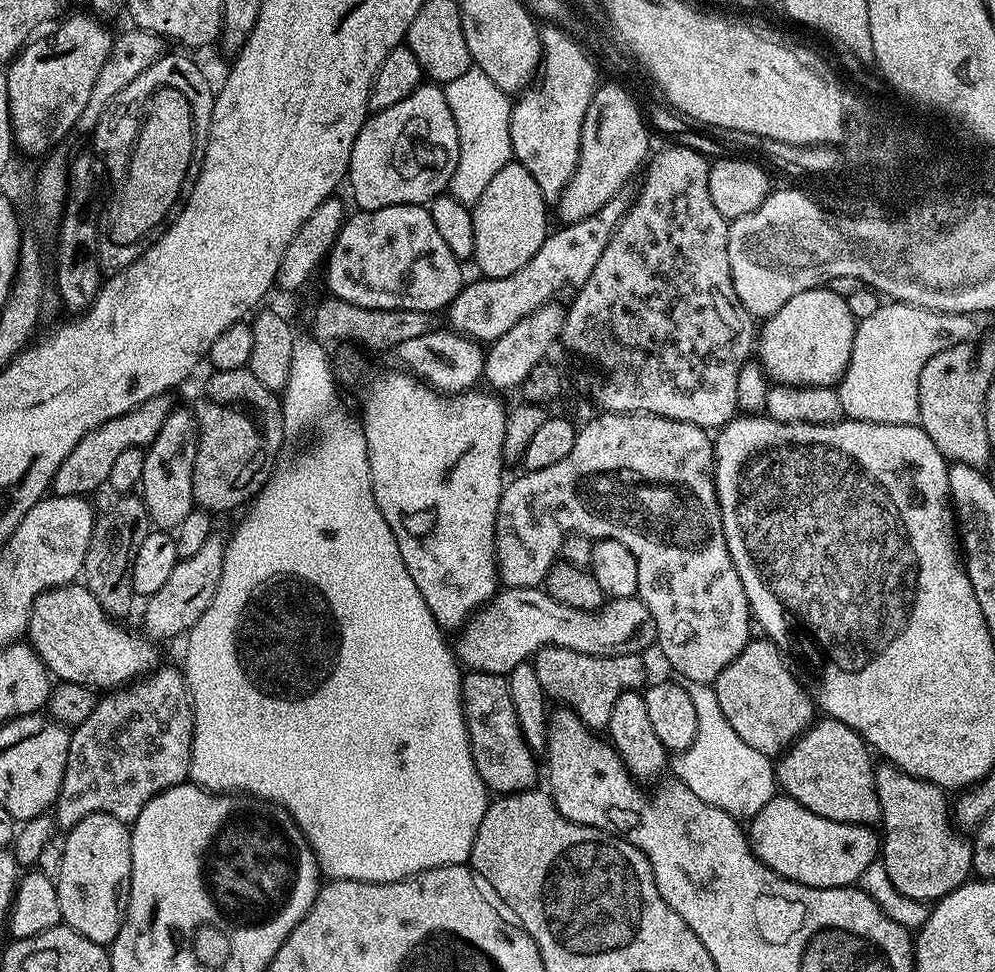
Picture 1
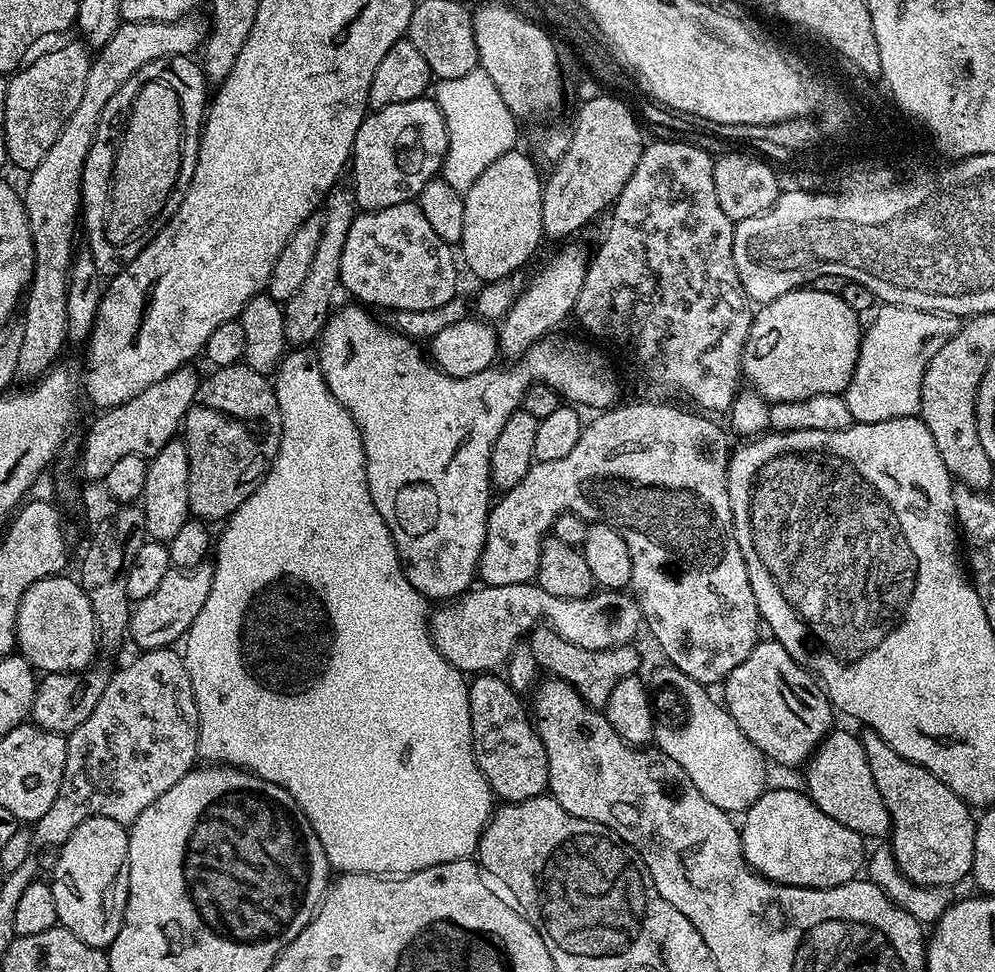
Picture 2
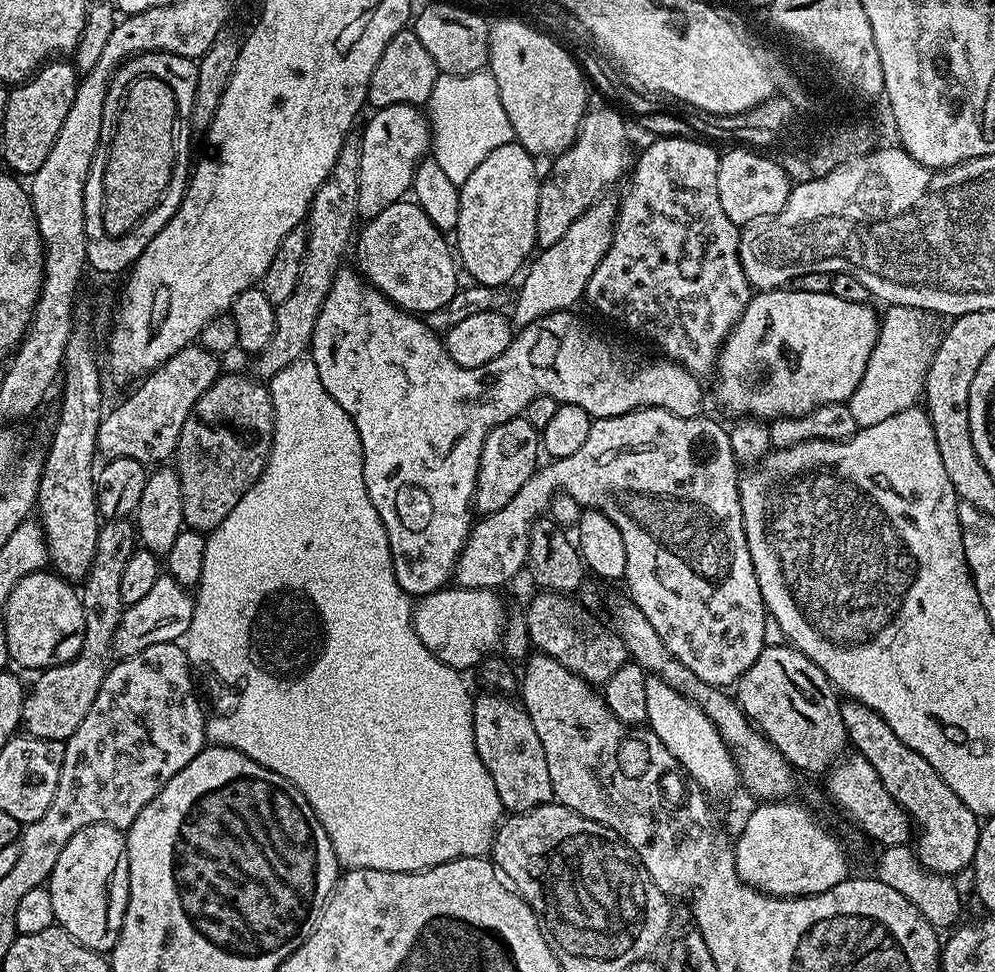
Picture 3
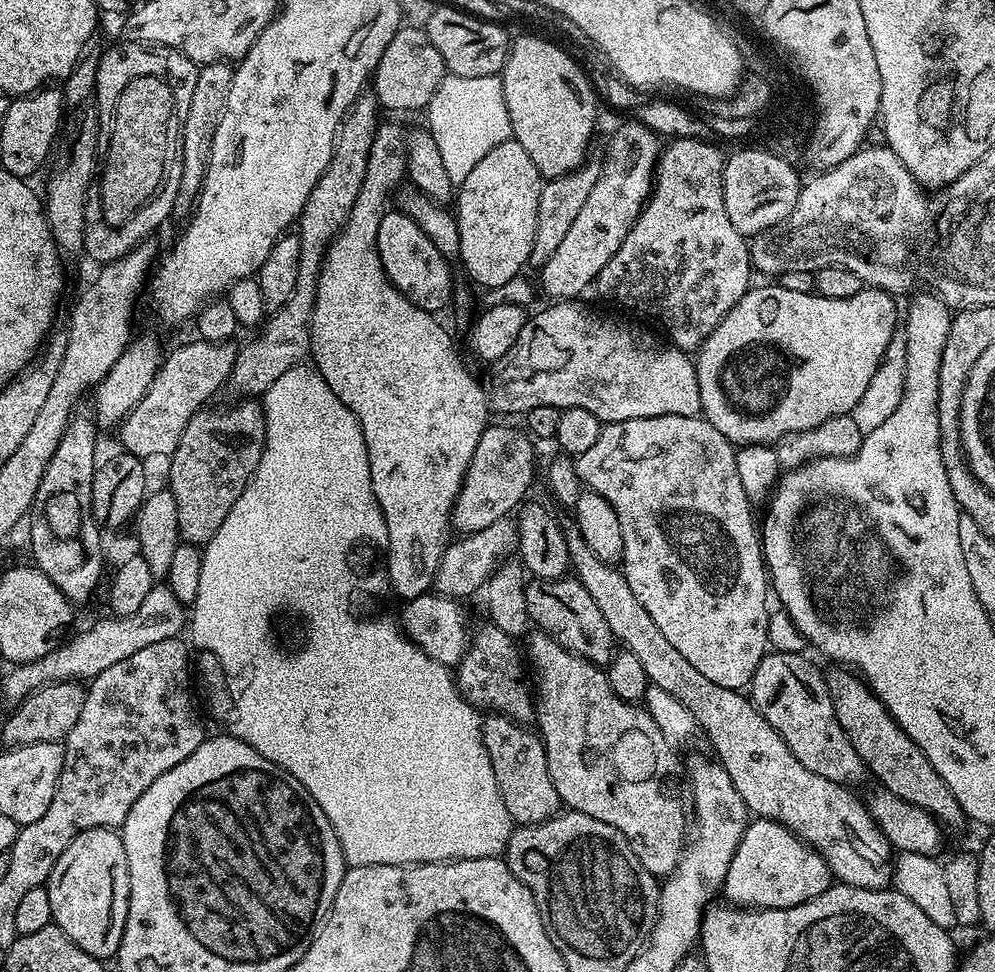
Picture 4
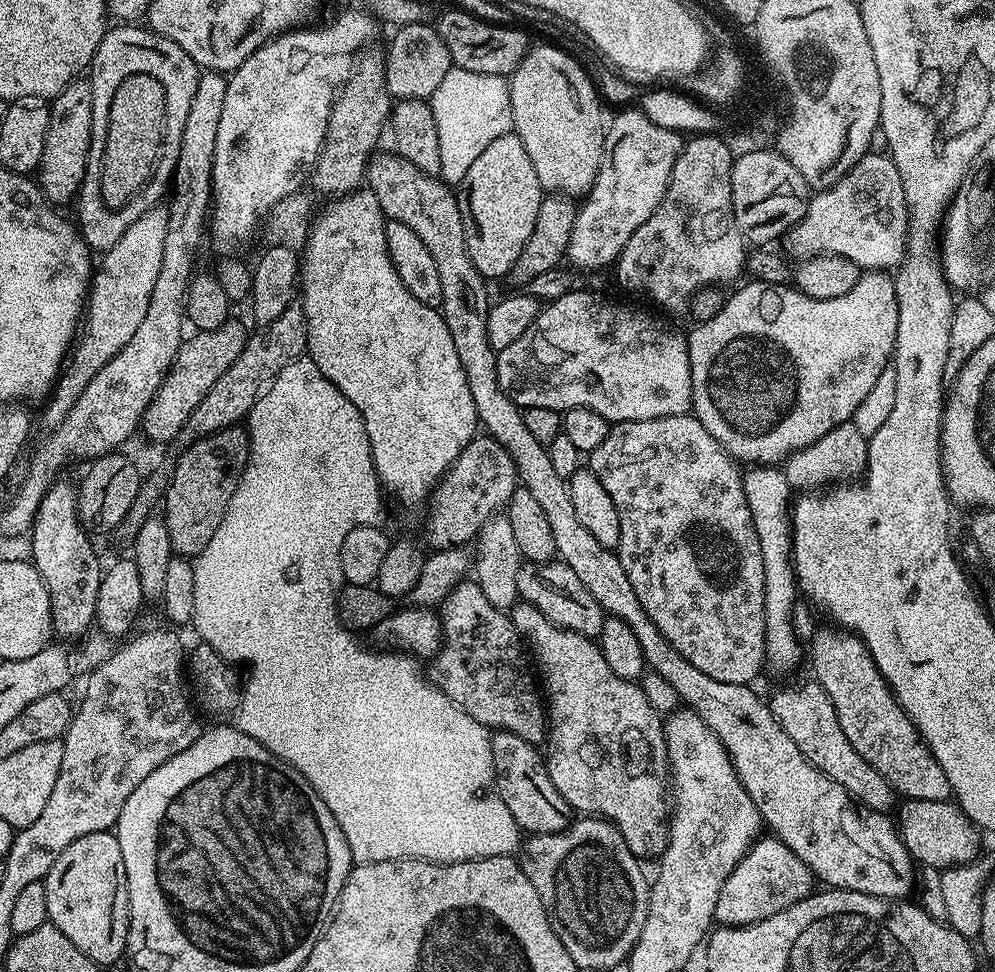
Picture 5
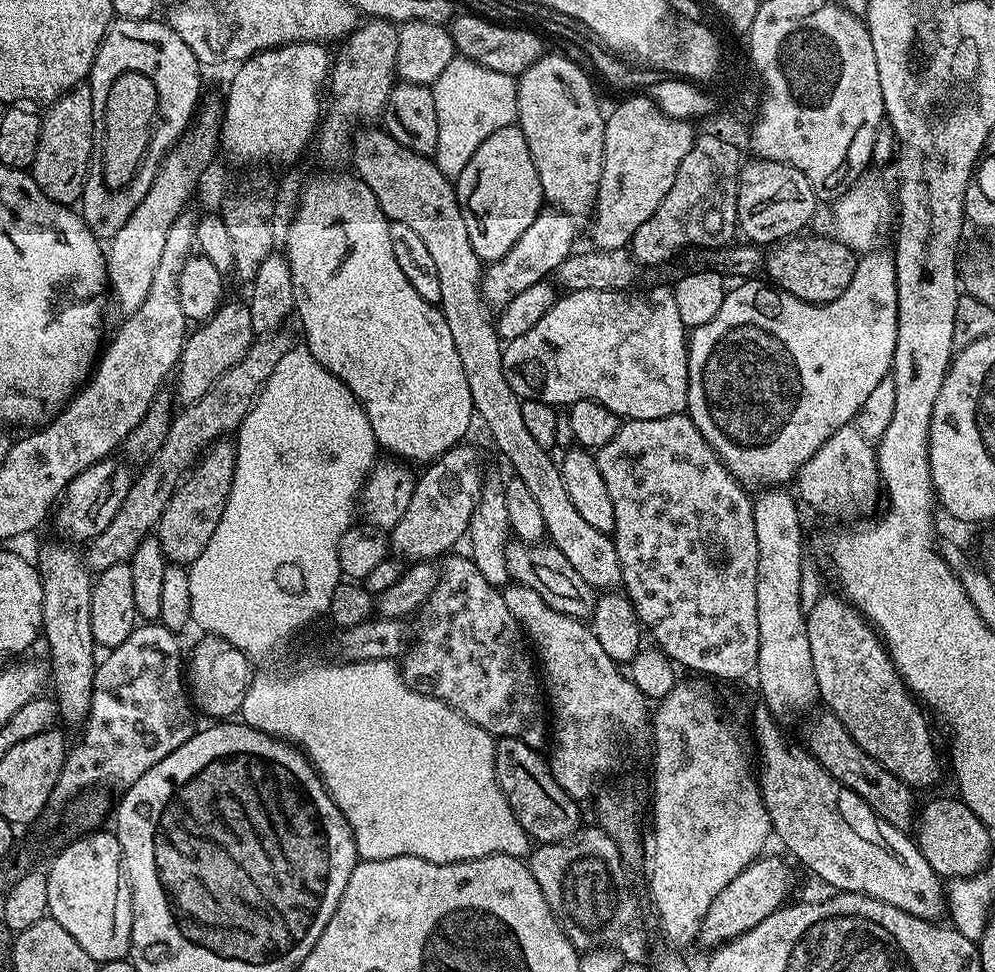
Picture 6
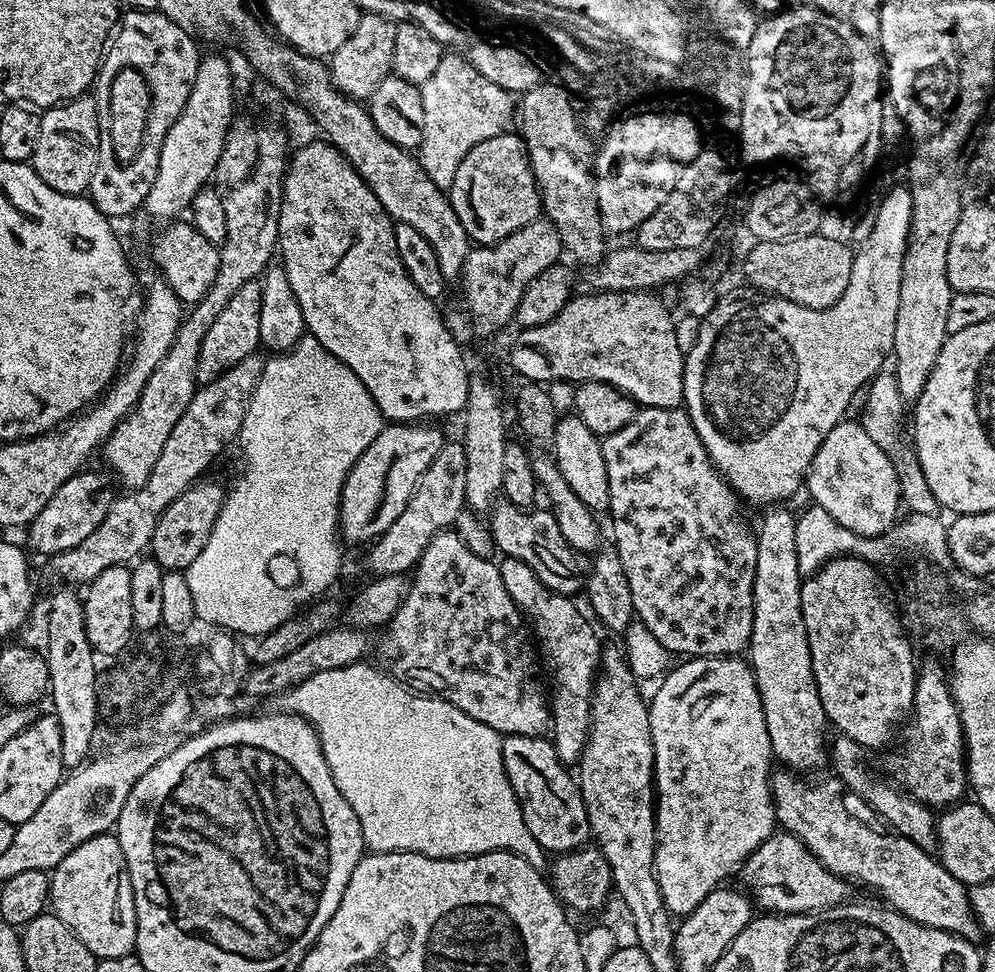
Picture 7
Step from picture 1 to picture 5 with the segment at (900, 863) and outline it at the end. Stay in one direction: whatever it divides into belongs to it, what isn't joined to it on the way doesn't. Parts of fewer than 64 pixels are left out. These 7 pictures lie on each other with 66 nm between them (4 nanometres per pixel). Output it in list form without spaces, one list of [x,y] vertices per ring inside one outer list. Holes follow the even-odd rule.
[[[832,626],[827,627],[813,638],[810,660],[812,656],[812,668],[816,671],[813,672],[814,679],[822,686],[822,690],[826,690],[838,714],[842,734],[846,734],[850,746],[854,746],[854,750],[858,750],[858,754],[862,754],[862,758],[866,758],[866,762],[870,762],[870,766],[874,766],[874,770],[878,770],[878,774],[886,778],[893,792],[901,797],[910,800],[948,800],[952,796],[952,787],[946,778],[946,773],[934,758],[932,751],[920,739],[920,734],[914,722],[906,714],[906,710],[902,710],[902,706],[893,696],[892,689],[878,670],[868,647],[855,634],[837,630]]]

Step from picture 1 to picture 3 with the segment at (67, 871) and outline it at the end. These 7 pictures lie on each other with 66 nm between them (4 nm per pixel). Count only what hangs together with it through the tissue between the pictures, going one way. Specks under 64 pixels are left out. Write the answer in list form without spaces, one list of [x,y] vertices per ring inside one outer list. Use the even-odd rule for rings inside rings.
[[[91,824],[58,854],[46,887],[54,906],[56,924],[82,946],[101,954],[111,953],[122,930],[122,918],[128,905],[128,841],[113,824]]]

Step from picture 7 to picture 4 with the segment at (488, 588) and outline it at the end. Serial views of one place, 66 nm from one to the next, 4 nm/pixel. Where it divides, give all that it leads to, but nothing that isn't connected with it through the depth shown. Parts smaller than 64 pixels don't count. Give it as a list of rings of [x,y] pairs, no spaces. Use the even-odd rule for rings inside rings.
[[[488,622],[485,625],[477,636],[475,633],[471,637],[464,657],[455,665],[456,687],[473,708],[488,714],[508,716],[517,724],[531,725],[536,715],[536,705],[521,649],[519,652],[516,649],[517,641],[498,630],[495,624]]]

